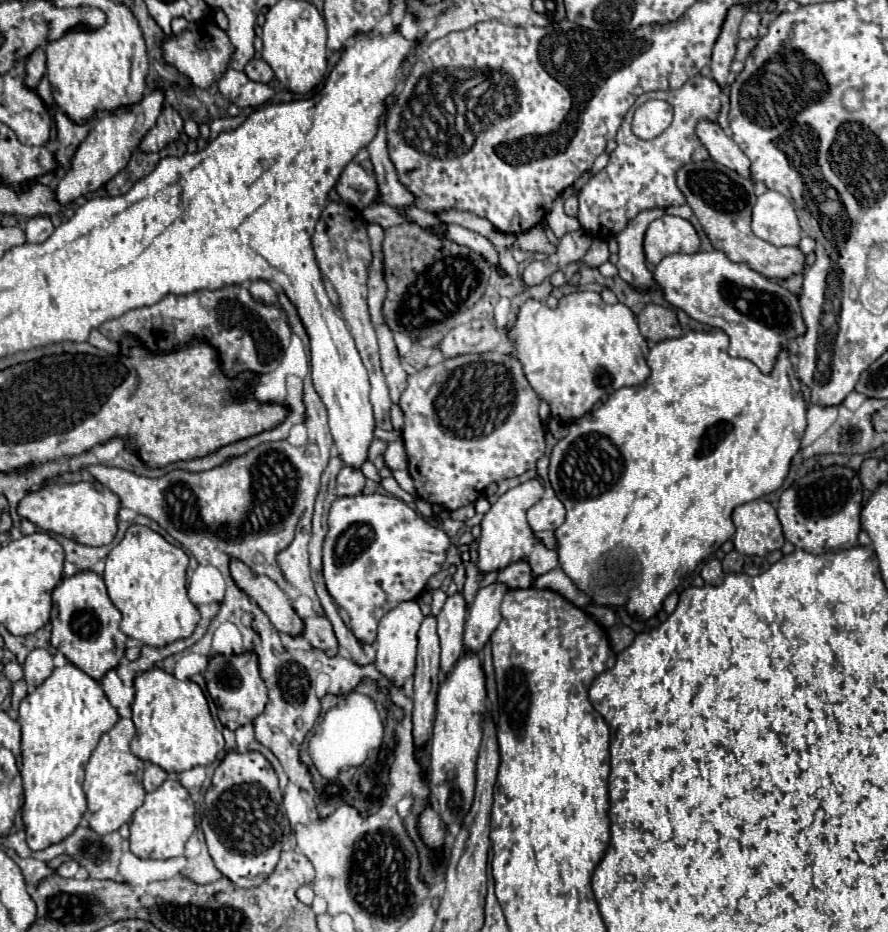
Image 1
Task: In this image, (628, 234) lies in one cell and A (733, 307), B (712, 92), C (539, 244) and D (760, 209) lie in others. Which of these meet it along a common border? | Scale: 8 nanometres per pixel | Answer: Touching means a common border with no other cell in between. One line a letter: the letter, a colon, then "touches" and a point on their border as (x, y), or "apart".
A: touches (652, 276)
B: touches (636, 215)
C: apart
D: apart

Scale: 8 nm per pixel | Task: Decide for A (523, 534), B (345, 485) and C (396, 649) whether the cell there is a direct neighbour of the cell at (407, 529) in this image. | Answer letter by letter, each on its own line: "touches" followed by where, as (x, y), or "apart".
A: apart
B: touches (349, 495)
C: touches (387, 612)

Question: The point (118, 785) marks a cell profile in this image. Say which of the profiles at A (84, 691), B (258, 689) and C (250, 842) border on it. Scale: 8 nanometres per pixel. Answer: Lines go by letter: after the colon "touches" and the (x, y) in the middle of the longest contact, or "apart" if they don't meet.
A: touches (89, 760)
B: apart
C: apart

